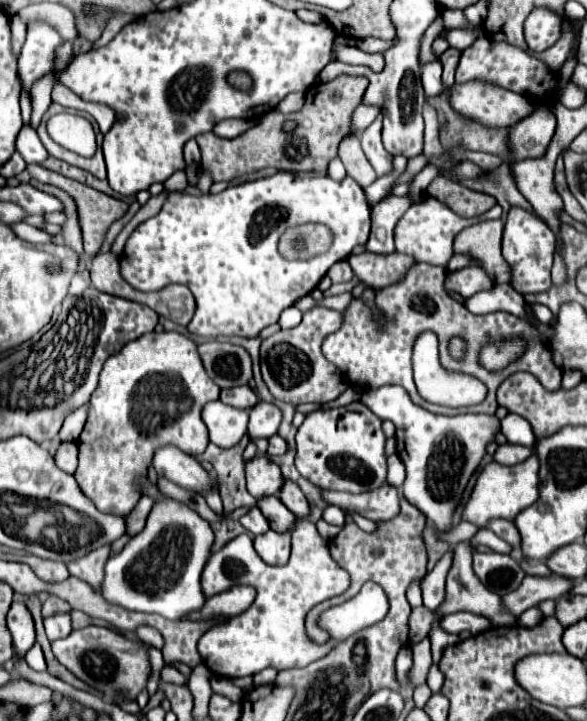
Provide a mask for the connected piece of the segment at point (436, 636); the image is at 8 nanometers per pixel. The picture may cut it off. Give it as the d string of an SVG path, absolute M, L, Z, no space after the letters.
M440 621L434 623L434 627L432 627L432 631L430 631L430 639L432 639L432 660L434 663L440 661L442 651L444 651L448 645L454 645L456 641L460 641L458 635L450 635L450 633L442 631L442 629L440 629Z

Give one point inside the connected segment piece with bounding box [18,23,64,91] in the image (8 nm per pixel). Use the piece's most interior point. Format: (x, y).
(37, 59)

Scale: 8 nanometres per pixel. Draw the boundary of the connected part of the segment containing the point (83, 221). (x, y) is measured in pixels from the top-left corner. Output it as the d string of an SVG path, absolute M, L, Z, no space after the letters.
M28 165L26 169L28 169L28 173L32 175L32 179L36 179L36 181L40 181L40 183L54 185L54 187L66 191L66 193L74 199L74 203L76 203L76 211L78 211L80 229L82 229L84 251L86 251L90 257L94 257L94 255L98 253L102 241L104 241L104 235L106 235L108 227L128 211L128 203L124 203L124 201L120 201L120 199L114 199L114 197L110 197L110 195L106 195L106 193L100 193L100 191L96 191L96 189L92 189L92 187L86 187L86 185L74 181L74 179L66 179L66 177L54 173L54 171L44 169L42 165Z

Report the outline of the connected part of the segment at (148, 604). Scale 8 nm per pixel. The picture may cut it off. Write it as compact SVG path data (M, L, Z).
M164 497L152 507L146 527L132 537L120 553L108 559L102 595L110 603L132 611L180 619L182 615L200 609L206 601L200 587L200 575L210 557L212 543L214 533L206 519L188 505Z

